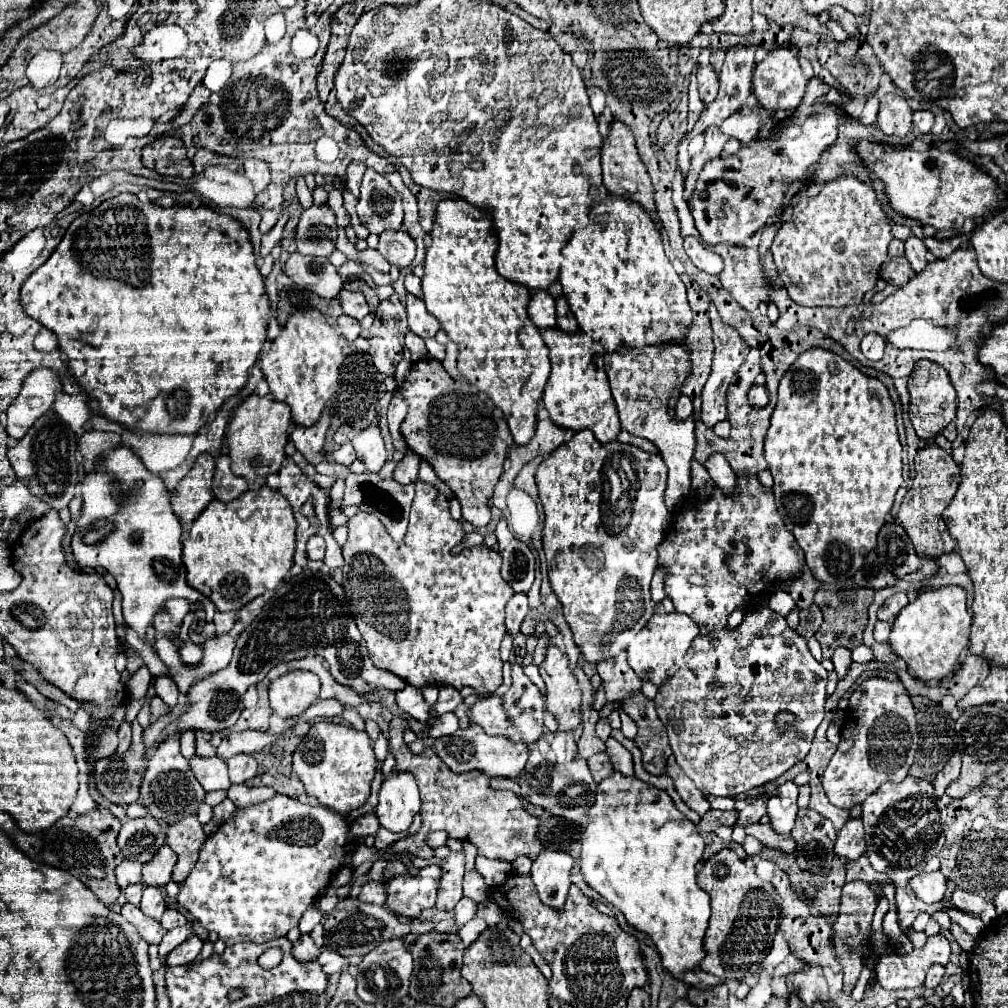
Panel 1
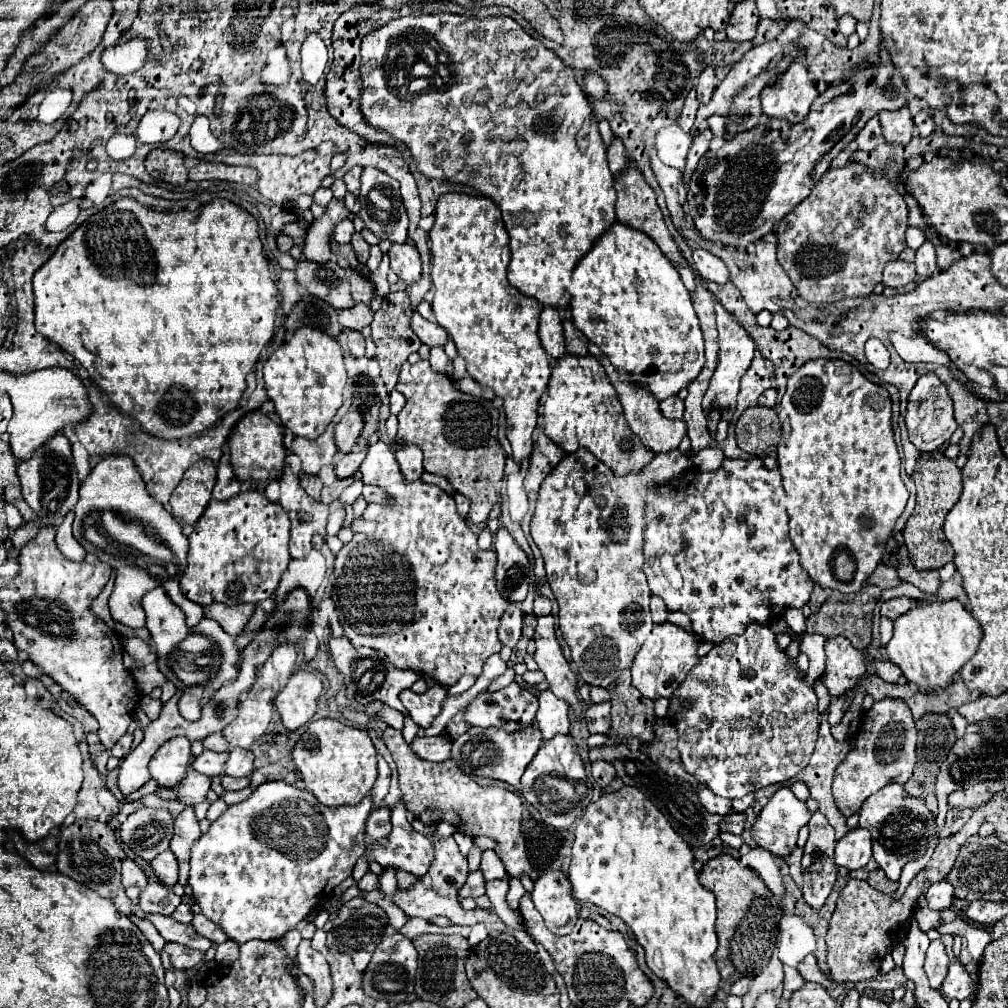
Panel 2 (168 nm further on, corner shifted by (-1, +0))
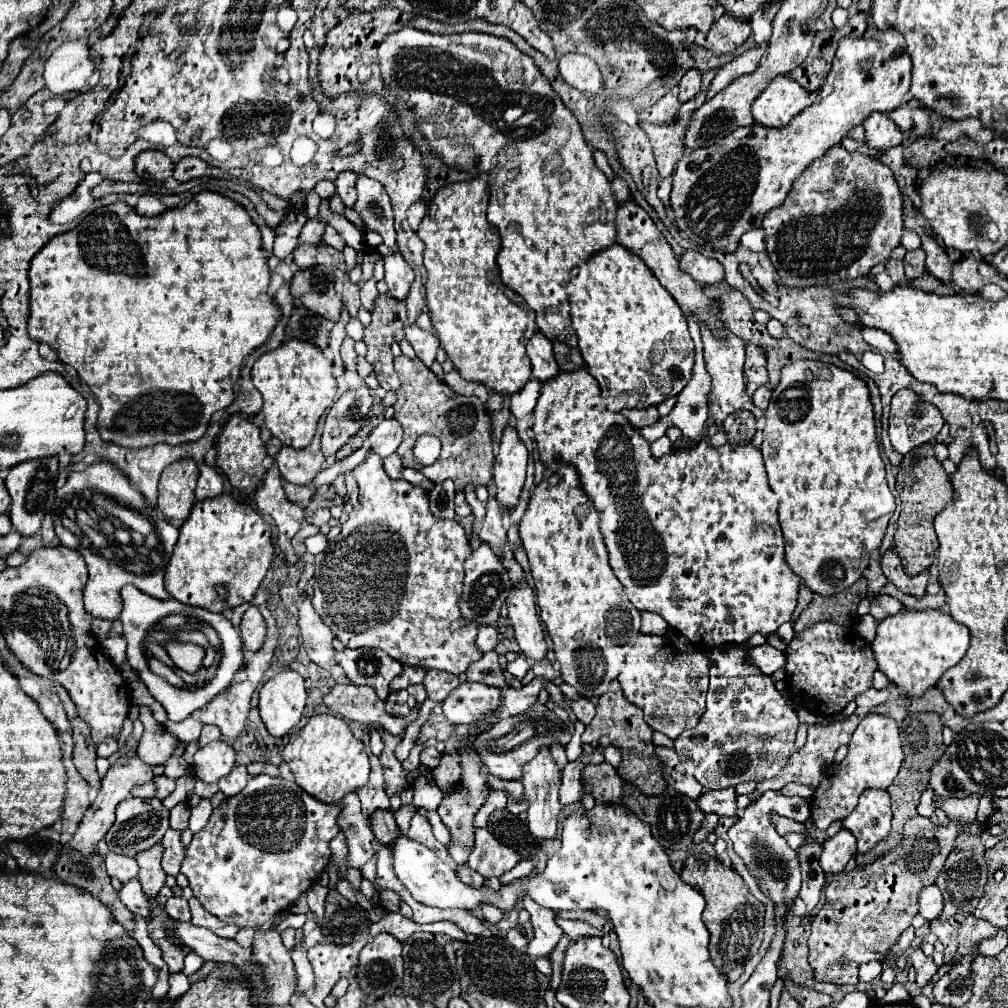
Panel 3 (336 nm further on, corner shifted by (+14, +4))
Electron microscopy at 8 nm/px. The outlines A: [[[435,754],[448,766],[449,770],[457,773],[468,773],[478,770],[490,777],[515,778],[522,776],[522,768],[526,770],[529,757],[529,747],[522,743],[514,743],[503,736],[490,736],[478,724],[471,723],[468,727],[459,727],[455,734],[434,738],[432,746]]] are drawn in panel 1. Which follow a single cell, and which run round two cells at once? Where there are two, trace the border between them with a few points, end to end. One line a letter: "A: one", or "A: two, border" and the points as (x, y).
A: one

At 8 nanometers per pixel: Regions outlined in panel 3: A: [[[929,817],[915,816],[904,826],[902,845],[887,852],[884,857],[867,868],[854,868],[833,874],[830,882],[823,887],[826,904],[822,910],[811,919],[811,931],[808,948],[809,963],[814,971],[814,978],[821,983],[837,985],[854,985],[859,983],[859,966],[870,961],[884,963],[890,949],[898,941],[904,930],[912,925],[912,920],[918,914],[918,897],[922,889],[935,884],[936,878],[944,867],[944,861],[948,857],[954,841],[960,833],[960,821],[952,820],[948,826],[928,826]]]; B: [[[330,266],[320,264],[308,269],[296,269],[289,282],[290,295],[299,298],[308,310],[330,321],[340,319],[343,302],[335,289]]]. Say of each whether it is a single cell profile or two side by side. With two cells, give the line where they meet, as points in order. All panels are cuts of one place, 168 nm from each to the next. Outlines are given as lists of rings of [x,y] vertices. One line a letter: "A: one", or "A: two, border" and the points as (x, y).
A: one
B: one

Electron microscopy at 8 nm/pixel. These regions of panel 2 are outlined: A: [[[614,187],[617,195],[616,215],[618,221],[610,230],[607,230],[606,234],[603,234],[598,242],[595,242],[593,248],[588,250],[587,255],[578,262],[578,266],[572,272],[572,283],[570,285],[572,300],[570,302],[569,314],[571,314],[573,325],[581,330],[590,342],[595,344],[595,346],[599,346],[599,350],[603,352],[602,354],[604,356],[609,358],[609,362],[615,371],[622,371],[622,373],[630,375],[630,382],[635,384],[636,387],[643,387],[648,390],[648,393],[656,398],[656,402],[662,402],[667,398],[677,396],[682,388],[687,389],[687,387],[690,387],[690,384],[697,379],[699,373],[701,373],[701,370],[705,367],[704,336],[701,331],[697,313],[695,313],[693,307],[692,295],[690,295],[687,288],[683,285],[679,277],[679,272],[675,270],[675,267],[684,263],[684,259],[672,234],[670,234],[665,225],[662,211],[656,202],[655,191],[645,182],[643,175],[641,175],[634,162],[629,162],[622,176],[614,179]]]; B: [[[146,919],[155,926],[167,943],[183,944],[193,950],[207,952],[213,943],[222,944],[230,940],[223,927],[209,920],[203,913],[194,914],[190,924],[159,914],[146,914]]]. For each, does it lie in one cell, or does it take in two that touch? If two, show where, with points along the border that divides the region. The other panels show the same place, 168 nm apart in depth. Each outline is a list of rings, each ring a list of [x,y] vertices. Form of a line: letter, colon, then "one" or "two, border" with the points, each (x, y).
A: two, border (618, 220), (620, 223), (645, 234), (658, 247), (667, 260), (676, 266)
B: two, border (191, 923), (200, 934), (214, 942)

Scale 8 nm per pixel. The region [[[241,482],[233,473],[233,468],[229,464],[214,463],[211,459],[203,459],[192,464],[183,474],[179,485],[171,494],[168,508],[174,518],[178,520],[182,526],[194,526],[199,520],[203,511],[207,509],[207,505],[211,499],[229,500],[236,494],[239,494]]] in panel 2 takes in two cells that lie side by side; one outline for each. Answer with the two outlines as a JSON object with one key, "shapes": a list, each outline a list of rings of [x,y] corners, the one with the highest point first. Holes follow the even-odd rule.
{"shapes":[[[[203,459],[192,464],[171,494],[168,508],[182,526],[194,526],[212,499],[217,464]]],[[[217,464],[216,483],[212,490],[212,499],[215,500],[229,500],[236,494],[239,494],[241,482],[233,473],[233,468],[229,464]]]]}

